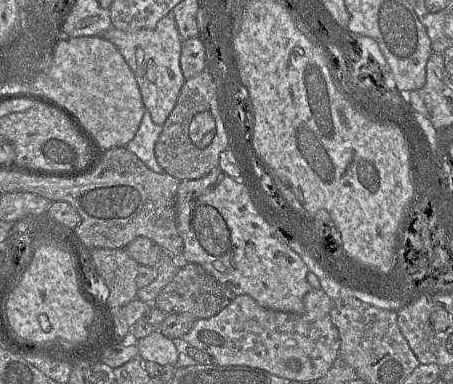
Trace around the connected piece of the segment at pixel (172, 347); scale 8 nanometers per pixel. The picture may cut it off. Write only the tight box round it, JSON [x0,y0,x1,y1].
[137,329,185,366]

